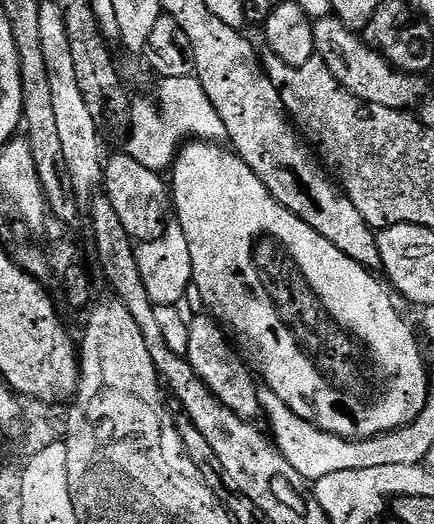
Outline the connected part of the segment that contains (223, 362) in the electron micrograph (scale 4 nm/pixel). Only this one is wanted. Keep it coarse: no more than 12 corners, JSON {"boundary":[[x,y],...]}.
{"boundary":[[212,315],[189,320],[187,359],[227,410],[262,415],[250,365]]}

